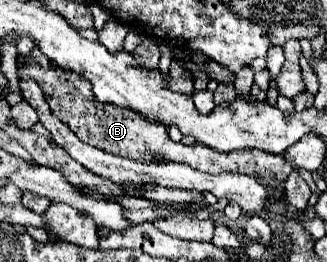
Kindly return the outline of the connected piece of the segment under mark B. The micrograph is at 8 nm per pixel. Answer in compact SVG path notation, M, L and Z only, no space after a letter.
M32 48L32 52L28 56L24 56L24 60L18 58L16 68L18 68L20 80L36 80L38 82L48 106L52 108L52 112L56 114L58 120L62 120L82 142L96 146L104 152L112 152L112 154L118 154L124 158L136 158L136 160L144 160L144 162L152 162L154 158L166 158L170 162L182 162L182 164L188 164L188 166L208 172L208 174L220 174L226 170L234 170L234 172L244 172L250 176L264 176L264 172L272 172L272 176L276 176L280 180L280 190L284 188L284 180L292 172L292 164L284 158L284 154L270 154L264 150L260 150L260 152L258 150L236 150L236 152L232 152L232 156L226 156L226 154L216 152L216 150L202 146L202 144L194 144L194 146L184 146L182 142L176 144L170 140L166 126L156 124L156 122L148 122L148 120L144 120L144 116L140 116L138 112L132 112L128 108L116 108L116 104L98 102L94 98L92 84L84 76L80 76L72 70L64 70L64 68L54 66L40 52L40 48Z

